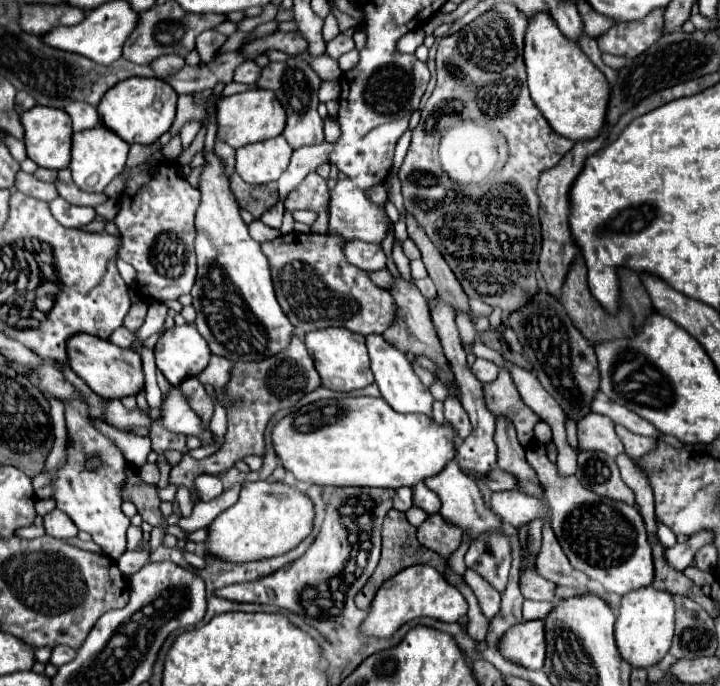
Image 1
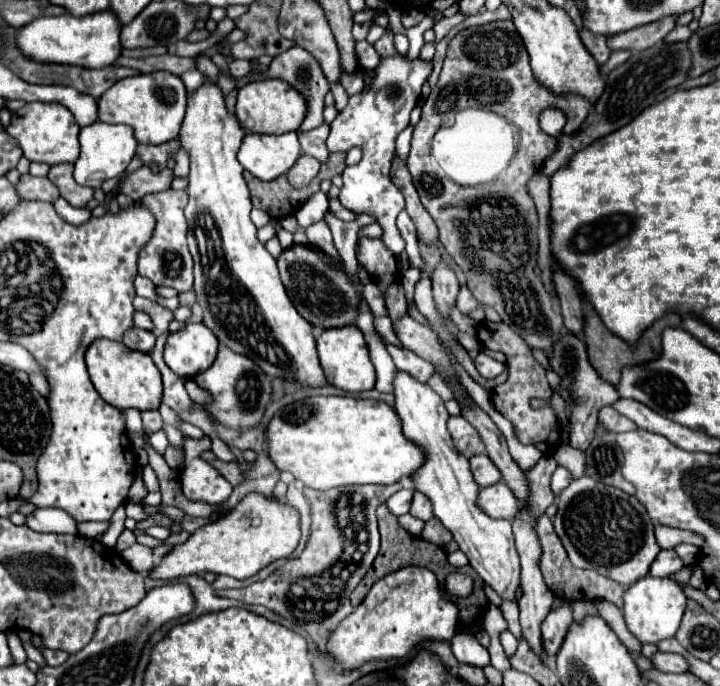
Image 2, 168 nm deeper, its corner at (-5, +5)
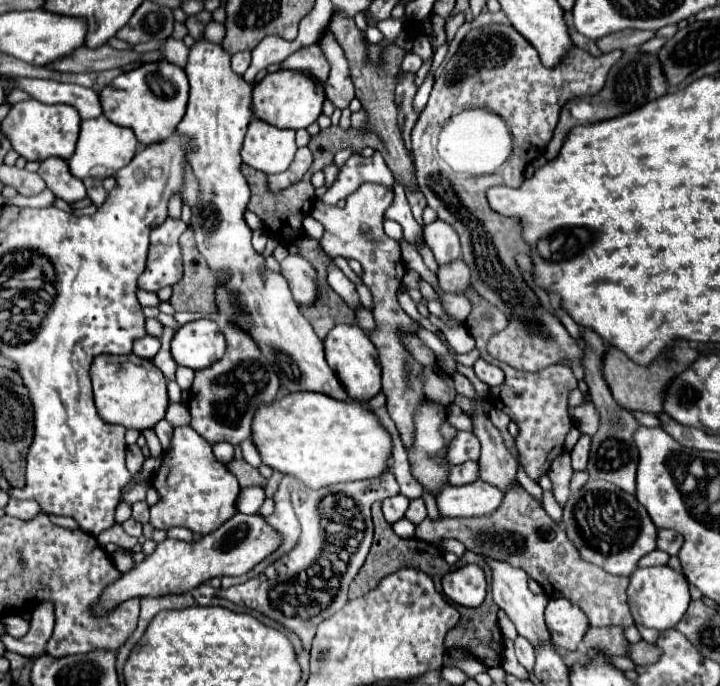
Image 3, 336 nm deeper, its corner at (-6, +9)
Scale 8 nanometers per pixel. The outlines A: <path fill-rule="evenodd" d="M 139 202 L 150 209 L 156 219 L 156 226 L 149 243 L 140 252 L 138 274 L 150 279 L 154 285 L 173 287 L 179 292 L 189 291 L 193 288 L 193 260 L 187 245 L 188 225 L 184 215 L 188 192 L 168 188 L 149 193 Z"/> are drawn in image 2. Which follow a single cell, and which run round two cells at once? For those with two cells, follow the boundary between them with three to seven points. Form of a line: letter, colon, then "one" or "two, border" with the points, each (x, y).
A: one

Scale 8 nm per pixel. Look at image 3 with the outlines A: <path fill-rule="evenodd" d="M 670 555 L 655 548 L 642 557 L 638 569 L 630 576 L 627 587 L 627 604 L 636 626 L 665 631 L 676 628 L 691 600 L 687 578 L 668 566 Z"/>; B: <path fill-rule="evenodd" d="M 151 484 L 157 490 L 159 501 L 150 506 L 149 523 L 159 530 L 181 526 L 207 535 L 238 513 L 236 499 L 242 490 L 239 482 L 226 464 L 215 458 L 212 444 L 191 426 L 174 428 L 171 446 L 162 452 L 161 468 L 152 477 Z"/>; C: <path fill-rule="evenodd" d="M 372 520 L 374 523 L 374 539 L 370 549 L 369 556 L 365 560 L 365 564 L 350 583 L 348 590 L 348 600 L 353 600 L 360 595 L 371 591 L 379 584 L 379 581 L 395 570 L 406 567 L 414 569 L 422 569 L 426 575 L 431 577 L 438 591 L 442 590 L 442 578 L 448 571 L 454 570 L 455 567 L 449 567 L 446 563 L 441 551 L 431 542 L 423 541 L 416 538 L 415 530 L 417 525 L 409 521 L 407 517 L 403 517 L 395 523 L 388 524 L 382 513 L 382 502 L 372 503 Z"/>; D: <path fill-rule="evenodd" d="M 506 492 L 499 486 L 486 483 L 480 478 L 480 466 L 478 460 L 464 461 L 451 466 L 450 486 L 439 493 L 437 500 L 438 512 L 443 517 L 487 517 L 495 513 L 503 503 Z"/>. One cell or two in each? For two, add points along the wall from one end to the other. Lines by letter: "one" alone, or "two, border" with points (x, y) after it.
A: two, border (667, 565), (652, 566), (638, 568)
B: one
C: two, border (392, 524), (392, 529), (400, 536), (415, 537)
D: two, border (479, 479), (466, 484), (450, 486)

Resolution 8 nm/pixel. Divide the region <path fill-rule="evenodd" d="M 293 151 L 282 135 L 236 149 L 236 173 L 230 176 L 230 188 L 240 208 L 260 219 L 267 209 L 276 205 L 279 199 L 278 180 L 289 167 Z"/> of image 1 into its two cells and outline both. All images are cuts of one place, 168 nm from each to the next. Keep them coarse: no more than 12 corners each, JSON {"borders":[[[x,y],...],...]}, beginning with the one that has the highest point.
{"borders":[[[282,135],[236,149],[249,184],[276,182],[293,151]],[[239,174],[230,188],[240,208],[258,219],[279,199],[278,181],[253,185]]]}

